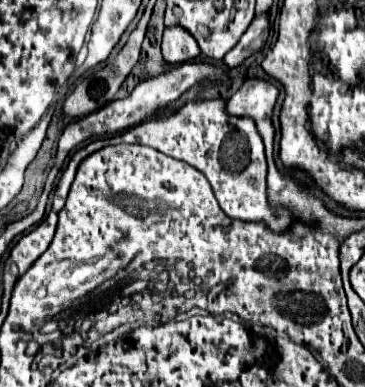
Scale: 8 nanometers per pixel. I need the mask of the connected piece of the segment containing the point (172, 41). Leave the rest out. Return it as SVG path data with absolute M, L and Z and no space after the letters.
M168 28L162 38L162 56L168 64L184 64L200 56L200 48L190 32L184 28Z

